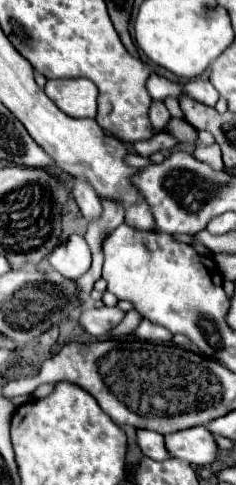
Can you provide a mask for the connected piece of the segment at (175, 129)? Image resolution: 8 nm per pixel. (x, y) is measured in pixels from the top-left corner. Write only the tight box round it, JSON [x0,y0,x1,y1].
[166,119,198,145]

